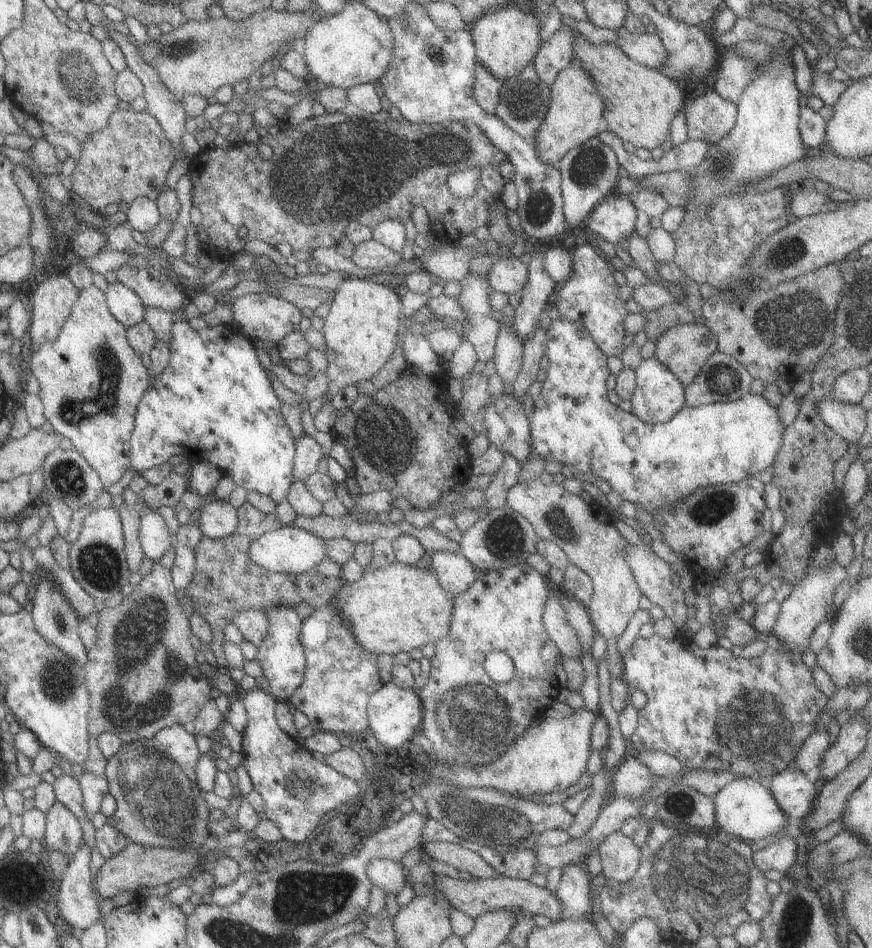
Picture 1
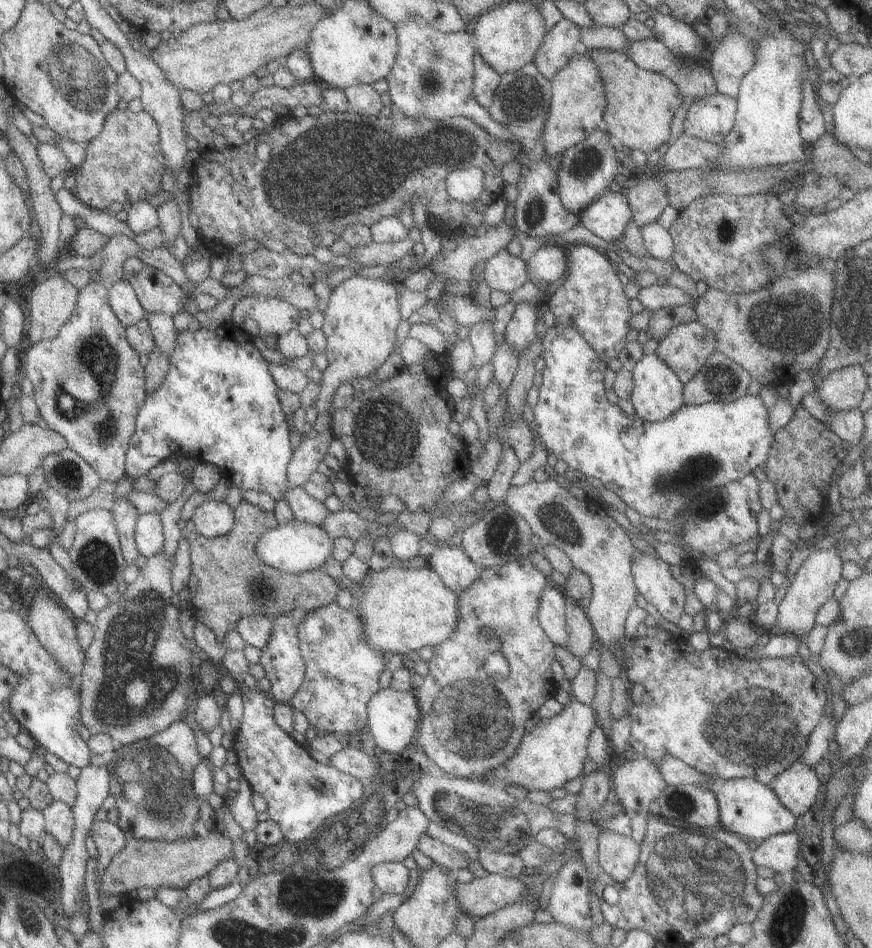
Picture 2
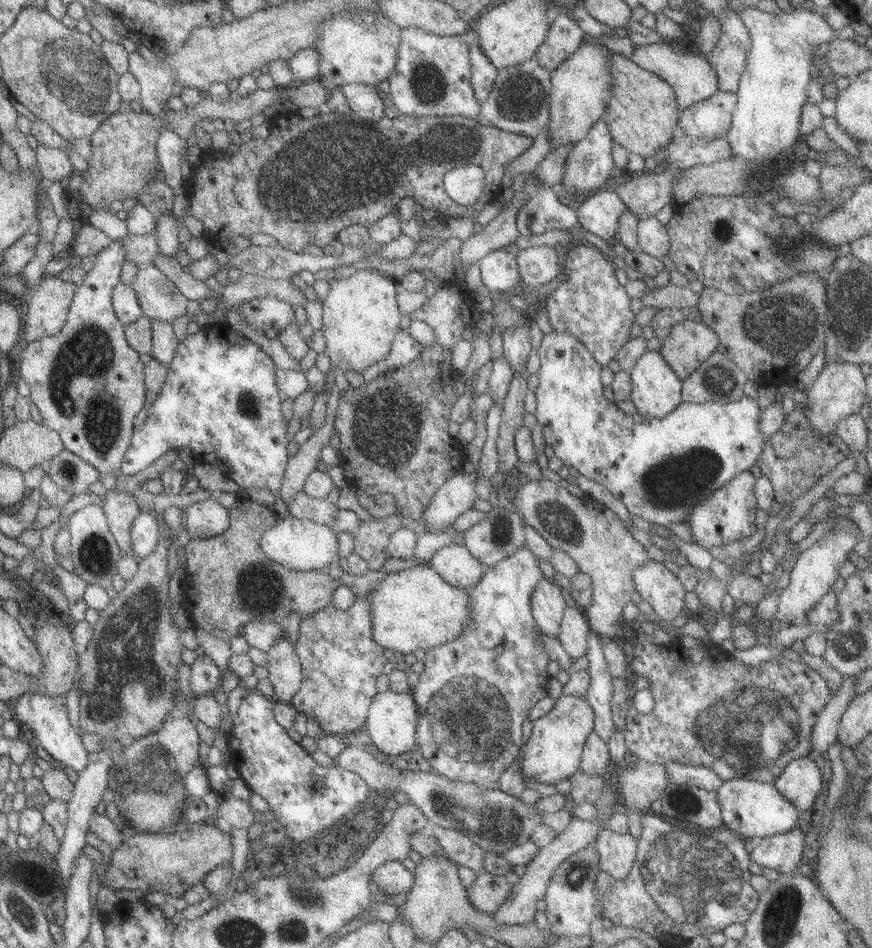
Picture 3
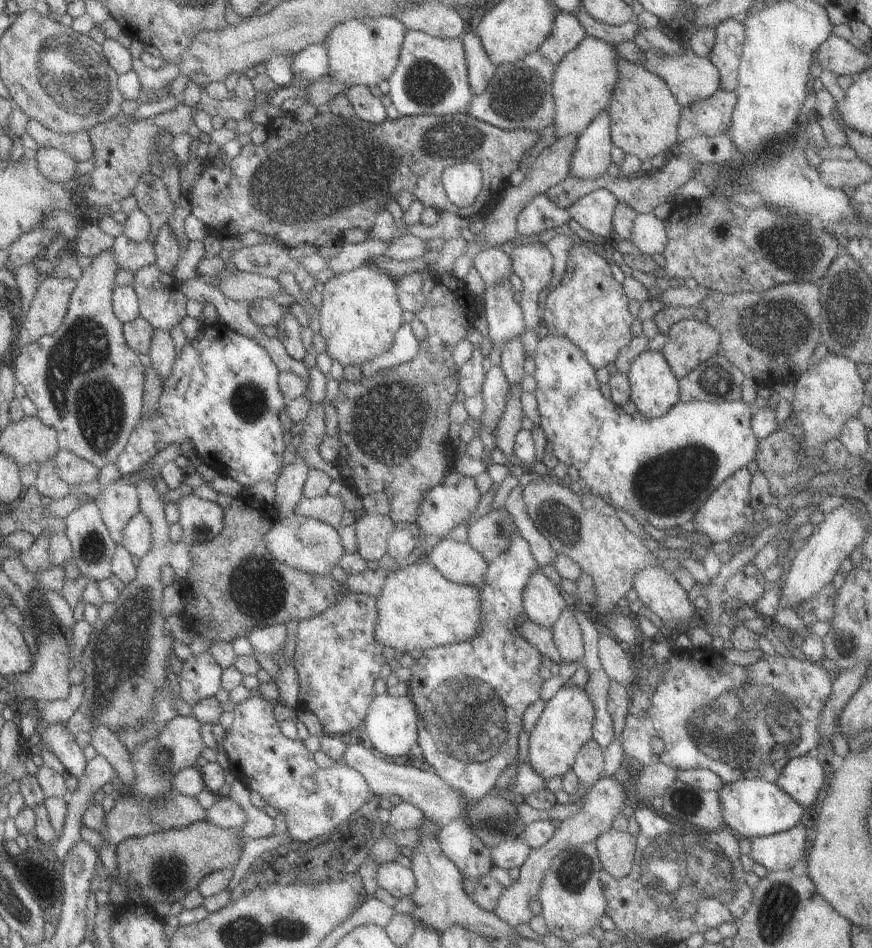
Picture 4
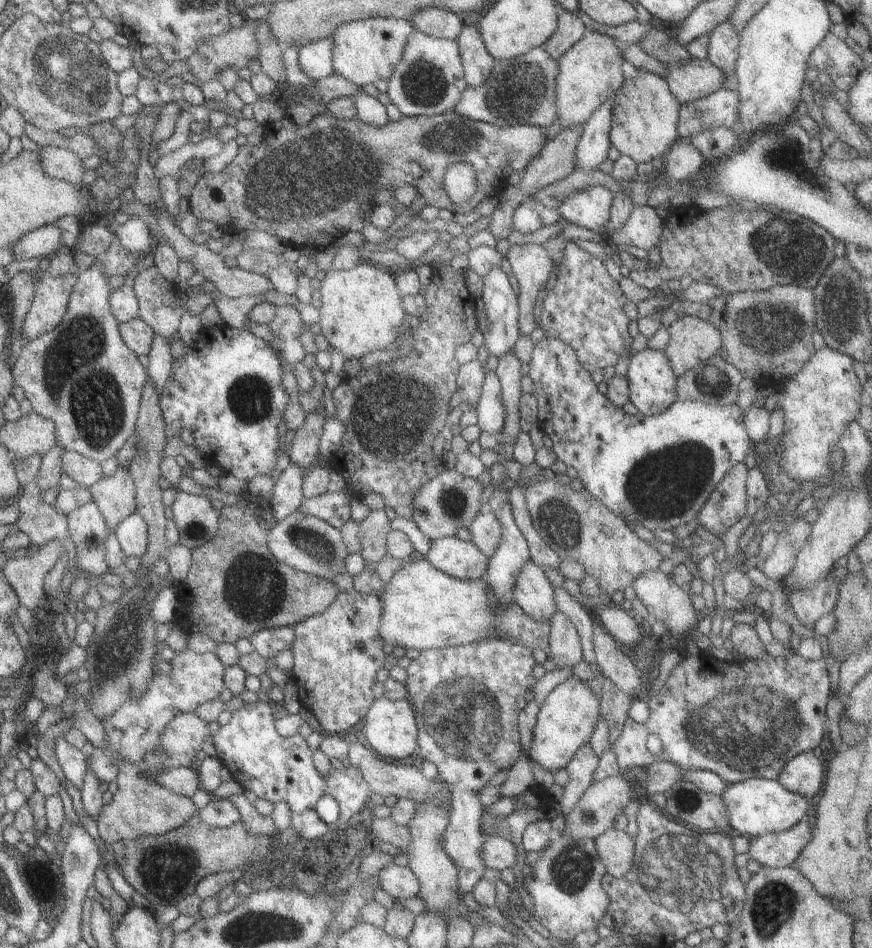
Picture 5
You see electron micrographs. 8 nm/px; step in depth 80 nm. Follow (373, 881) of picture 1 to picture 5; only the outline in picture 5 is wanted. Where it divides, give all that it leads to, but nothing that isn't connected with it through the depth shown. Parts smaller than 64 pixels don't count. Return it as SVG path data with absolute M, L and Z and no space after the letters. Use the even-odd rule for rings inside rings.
M391 862L379 870L377 878L378 888L385 890L395 900L416 896L419 890L419 883L408 866L402 867Z

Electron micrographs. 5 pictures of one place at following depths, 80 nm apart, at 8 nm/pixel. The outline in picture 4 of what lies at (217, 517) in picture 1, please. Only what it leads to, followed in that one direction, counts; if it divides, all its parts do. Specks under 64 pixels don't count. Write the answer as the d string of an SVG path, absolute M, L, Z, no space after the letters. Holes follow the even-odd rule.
M182 495L175 502L181 540L187 545L211 540L223 528L223 511L216 501Z

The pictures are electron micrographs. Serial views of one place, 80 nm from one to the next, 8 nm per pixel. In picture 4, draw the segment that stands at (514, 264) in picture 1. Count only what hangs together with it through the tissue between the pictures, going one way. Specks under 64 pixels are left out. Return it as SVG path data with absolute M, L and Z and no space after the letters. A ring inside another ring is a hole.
M487 247L471 259L484 286L493 286L512 273L510 258L498 247Z

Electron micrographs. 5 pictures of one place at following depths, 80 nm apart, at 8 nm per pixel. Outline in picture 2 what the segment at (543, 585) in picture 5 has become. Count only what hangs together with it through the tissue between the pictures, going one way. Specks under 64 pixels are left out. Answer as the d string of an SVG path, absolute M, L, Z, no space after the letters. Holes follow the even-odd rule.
M547 582L539 597L536 617L538 625L545 636L554 644L565 648L568 639L564 621L564 595L561 590L552 588L552 583Z

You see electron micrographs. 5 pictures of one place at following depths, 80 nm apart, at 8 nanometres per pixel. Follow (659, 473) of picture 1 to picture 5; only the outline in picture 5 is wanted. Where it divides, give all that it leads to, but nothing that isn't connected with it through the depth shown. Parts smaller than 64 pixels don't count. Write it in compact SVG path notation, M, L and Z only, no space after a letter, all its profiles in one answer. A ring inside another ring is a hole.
M543 337L539 342L534 344L533 350L528 362L529 373L528 377L532 380L532 395L537 400L538 417L536 424L543 430L552 442L551 450L555 454L556 460L561 460L566 467L571 466L577 472L579 480L581 480L582 488L585 489L593 498L596 498L603 506L606 506L611 512L621 516L623 520L633 522L653 531L657 529L671 530L671 528L680 527L688 529L691 526L691 521L694 521L695 515L704 505L707 497L715 488L715 485L723 478L727 471L730 471L736 464L742 462L743 458L752 448L752 440L747 436L744 429L742 411L735 403L728 405L710 405L701 401L680 401L676 400L668 406L663 412L658 415L645 416L641 413L628 415L621 410L621 407L616 407L607 400L607 397L597 390L595 383L591 381L590 373L588 373L579 361L576 359L575 353L572 352L568 344Z

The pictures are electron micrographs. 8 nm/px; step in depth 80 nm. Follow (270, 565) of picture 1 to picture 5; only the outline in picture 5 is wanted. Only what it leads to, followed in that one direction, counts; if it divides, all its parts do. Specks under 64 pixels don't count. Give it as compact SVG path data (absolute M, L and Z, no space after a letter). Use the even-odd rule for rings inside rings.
M297 510L276 521L267 531L265 546L277 562L328 581L344 570L343 559L348 555L338 528Z

